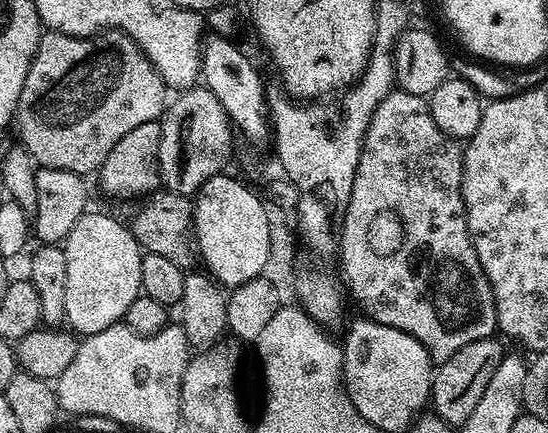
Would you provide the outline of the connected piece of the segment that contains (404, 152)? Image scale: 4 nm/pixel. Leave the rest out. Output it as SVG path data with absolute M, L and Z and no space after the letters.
M400 89L389 91L387 97L383 97L383 101L379 101L369 122L365 140L361 146L359 165L355 169L351 201L347 205L345 220L339 232L339 271L343 276L343 283L348 294L352 298L354 295L358 305L361 306L360 314L366 319L373 319L379 325L391 325L391 329L403 329L403 333L411 333L411 337L415 337L419 341L419 345L423 345L427 349L430 359L437 365L455 357L455 353L459 353L459 349L463 349L463 345L471 345L471 341L490 338L498 330L493 290L483 273L483 265L479 265L473 236L470 235L469 226L465 220L465 202L461 196L462 158L462 144L458 140L452 139L447 133L443 133L443 129L439 129L439 125L435 125L433 115L429 111L429 104L422 96L412 95Z

